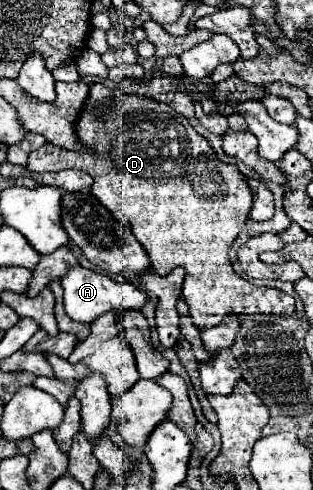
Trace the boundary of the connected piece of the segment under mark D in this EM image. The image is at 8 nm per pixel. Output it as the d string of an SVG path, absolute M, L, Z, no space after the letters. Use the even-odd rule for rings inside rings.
M97 82L89 88L89 96L75 122L75 134L85 150L63 150L47 142L39 150L29 152L27 168L33 172L79 168L91 174L95 198L115 218L118 219L119 210L131 222L133 236L149 254L151 266L157 274L169 274L171 268L185 266L183 298L197 328L215 326L227 314L291 314L295 310L295 300L289 294L269 286L255 286L233 272L227 250L245 228L251 210L251 192L237 166L221 162L211 144L189 124L187 118L149 96L125 94Z

